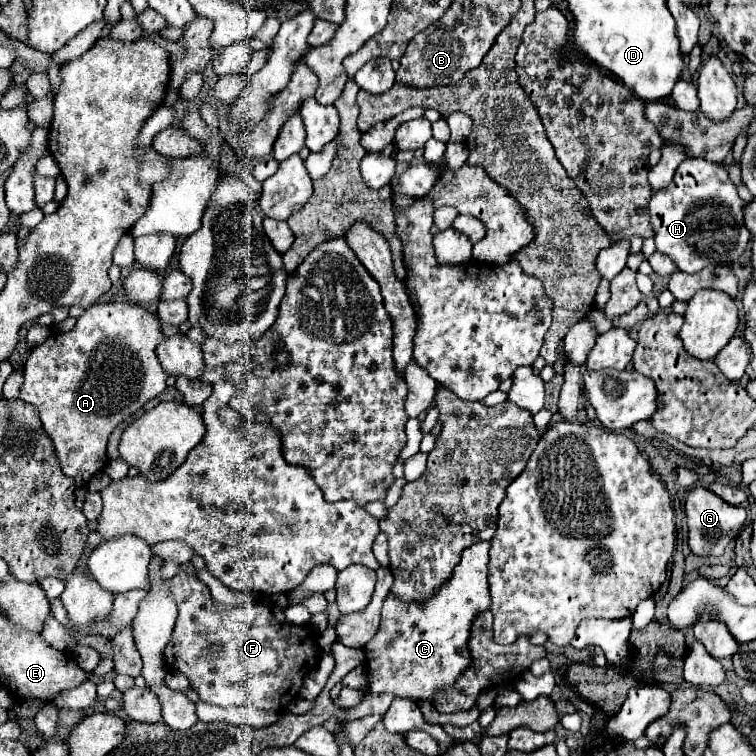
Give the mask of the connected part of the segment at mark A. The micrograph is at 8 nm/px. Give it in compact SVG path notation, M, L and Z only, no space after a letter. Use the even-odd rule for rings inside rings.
M127 301L95 303L83 311L77 325L67 333L49 335L41 345L33 347L23 367L23 385L19 399L37 407L43 429L55 445L61 469L75 479L77 487L89 483L89 479L107 465L107 439L111 431L123 423L129 415L143 409L143 405L165 391L167 373L157 359L157 345L165 339L159 319L145 307L131 305Z

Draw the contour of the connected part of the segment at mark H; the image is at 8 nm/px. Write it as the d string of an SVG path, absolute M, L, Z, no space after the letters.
M685 159L677 167L669 189L653 193L649 211L657 251L671 257L679 271L685 273L697 273L709 265L731 265L751 241L743 219L745 203L729 179L727 169L705 159Z

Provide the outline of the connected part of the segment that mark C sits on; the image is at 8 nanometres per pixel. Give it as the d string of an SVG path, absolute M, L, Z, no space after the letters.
M479 541L471 547L465 549L461 563L455 567L453 577L449 579L449 583L445 583L445 587L441 587L441 591L437 591L437 595L433 595L433 599L429 599L429 603L425 603L425 607L417 607L417 605L409 605L405 607L403 603L397 603L397 599L393 599L393 595L389 595L383 603L383 617L381 617L381 625L379 631L375 633L375 637L365 645L365 665L367 665L367 679L371 685L373 693L391 693L395 697L405 697L405 699L433 699L435 691L441 691L441 687L449 687L455 683L455 679L461 675L461 671L465 671L469 667L469 623L473 623L473 615L477 615L477 611L485 611L491 607L491 593L489 593L489 583L487 583L487 565L489 565L489 547L491 541Z

